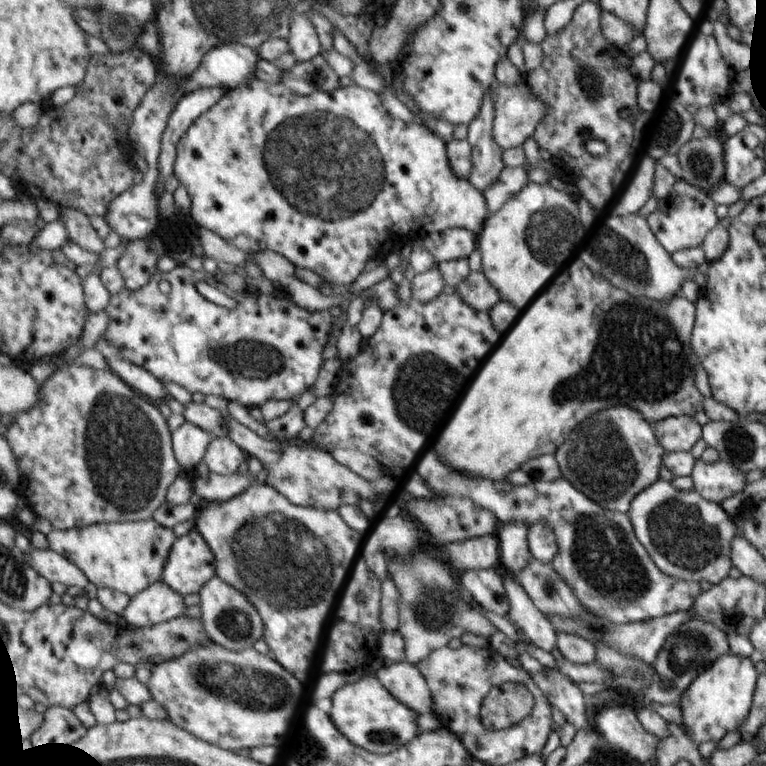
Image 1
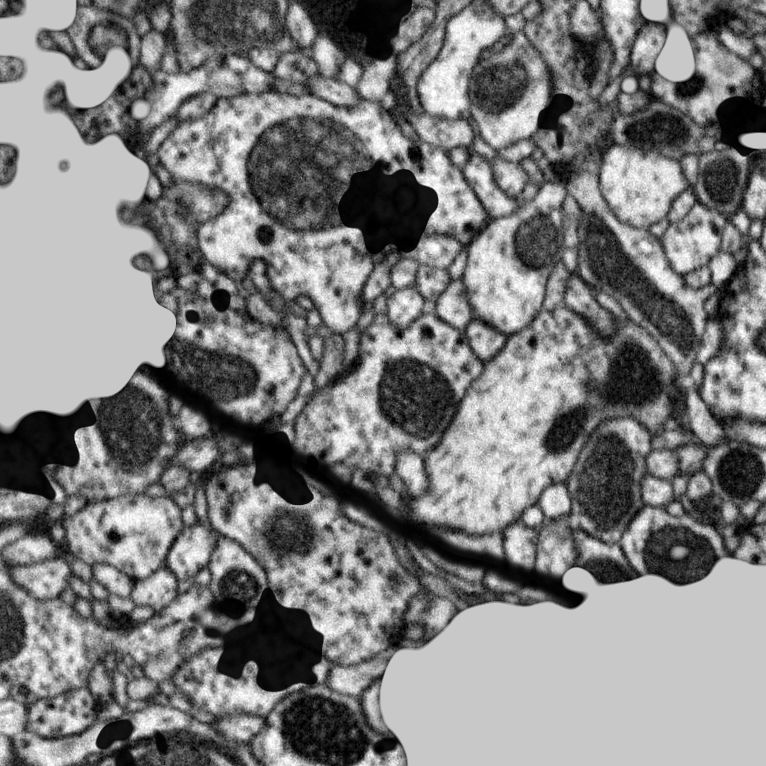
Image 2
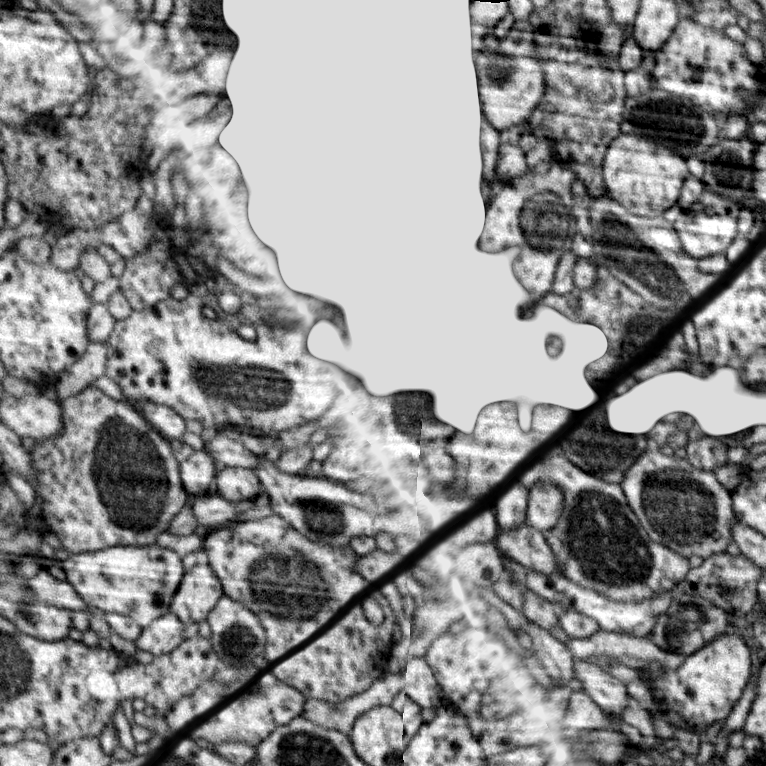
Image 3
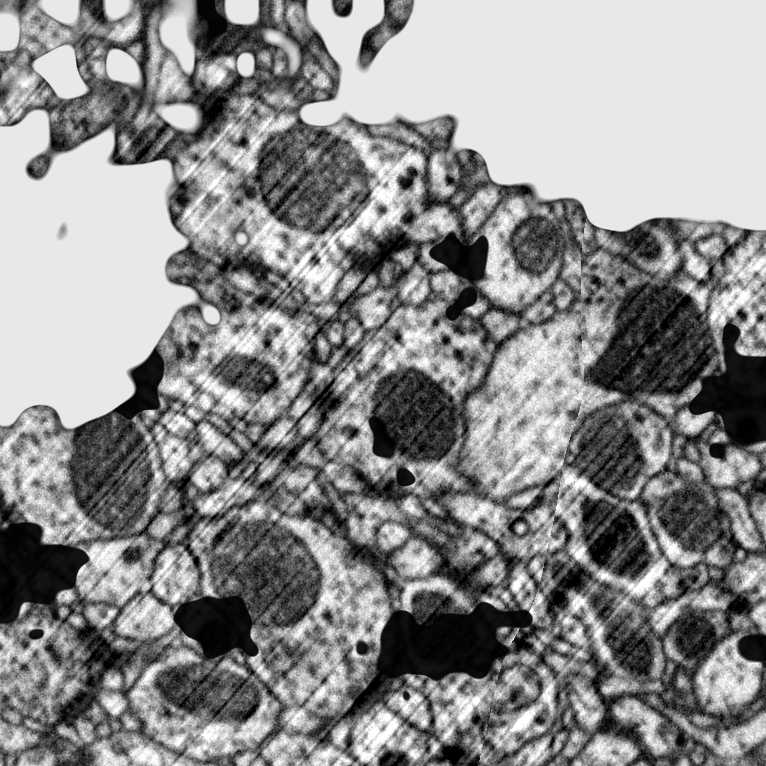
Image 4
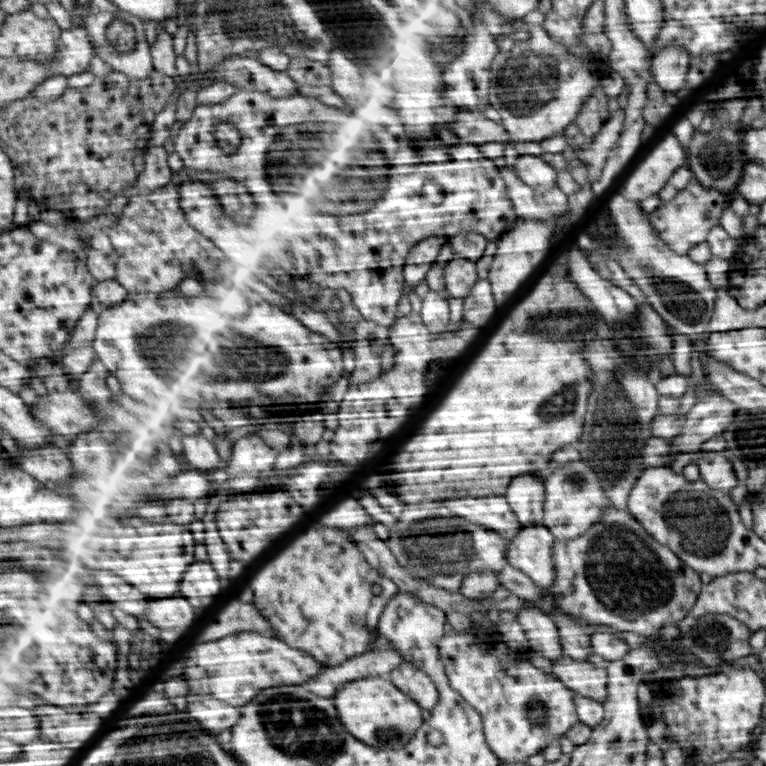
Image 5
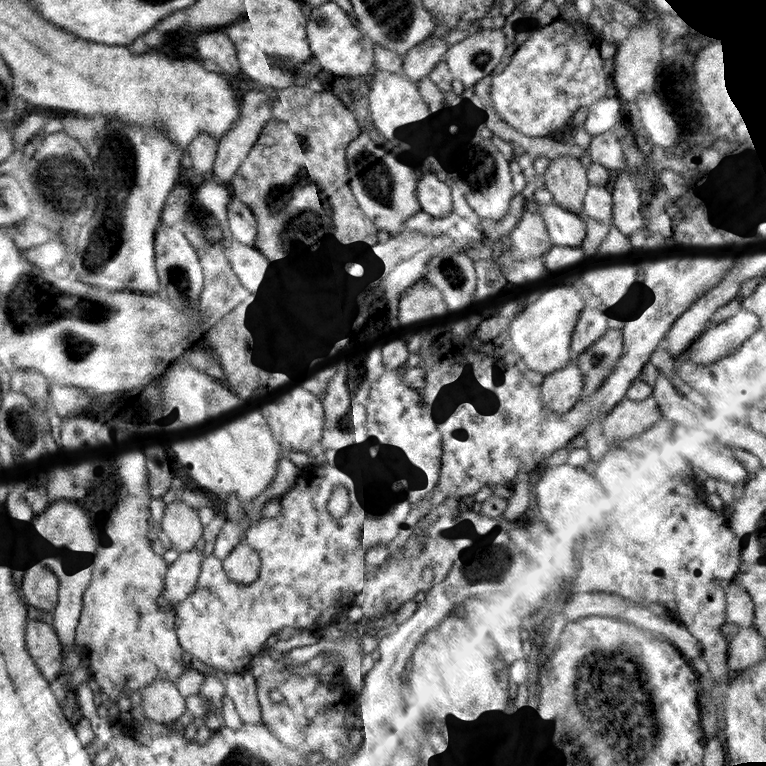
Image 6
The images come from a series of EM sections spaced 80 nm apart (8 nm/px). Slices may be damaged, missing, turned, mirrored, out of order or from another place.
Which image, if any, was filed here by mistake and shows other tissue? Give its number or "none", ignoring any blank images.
6

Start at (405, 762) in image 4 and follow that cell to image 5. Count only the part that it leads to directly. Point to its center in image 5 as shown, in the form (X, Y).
(376, 711)

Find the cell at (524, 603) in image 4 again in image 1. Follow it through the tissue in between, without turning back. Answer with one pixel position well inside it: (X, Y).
(515, 554)

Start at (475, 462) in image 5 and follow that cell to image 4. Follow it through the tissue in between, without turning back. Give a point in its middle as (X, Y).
(605, 334)

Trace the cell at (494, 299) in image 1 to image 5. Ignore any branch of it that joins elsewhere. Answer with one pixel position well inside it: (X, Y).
(481, 311)

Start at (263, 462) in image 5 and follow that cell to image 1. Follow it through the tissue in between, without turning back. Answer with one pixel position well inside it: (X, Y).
(224, 457)

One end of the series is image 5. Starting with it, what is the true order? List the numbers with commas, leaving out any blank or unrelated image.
5, 2, 3, 1, 4

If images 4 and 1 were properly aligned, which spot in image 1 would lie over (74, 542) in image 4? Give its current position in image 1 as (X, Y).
(84, 527)

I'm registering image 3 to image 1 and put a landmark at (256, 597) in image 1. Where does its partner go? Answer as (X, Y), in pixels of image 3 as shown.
(257, 620)

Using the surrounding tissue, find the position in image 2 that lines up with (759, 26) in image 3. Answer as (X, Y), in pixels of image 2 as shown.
(752, 35)

